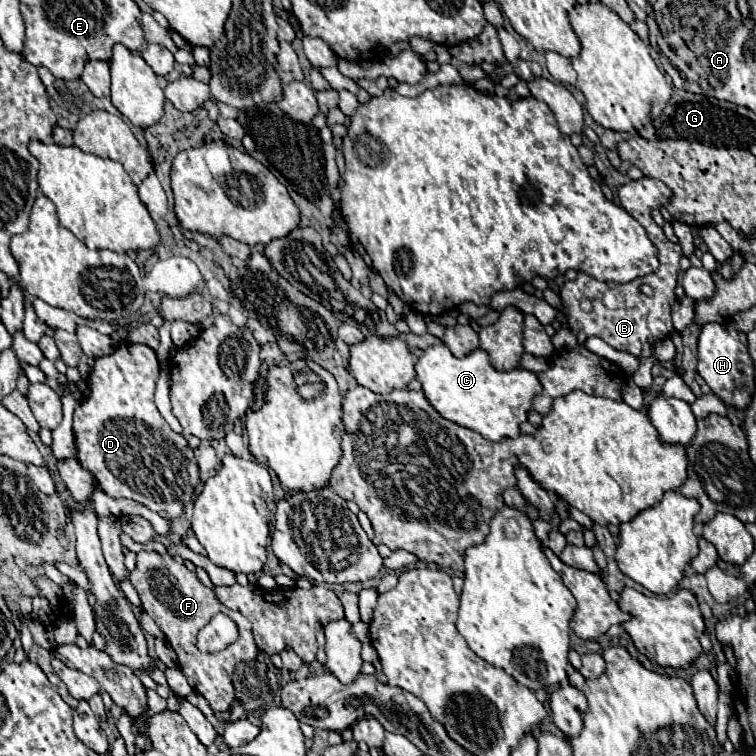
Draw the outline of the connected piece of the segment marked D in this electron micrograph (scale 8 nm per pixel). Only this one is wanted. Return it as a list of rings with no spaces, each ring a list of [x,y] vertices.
[[[121,343],[111,355],[103,355],[95,361],[93,371],[87,377],[89,395],[75,411],[73,431],[77,443],[77,461],[83,469],[91,471],[97,479],[97,487],[113,499],[133,499],[147,509],[159,513],[163,519],[177,519],[185,505],[193,499],[199,483],[199,467],[187,439],[175,433],[155,407],[155,383],[159,377],[159,361],[151,347],[141,343]]]

